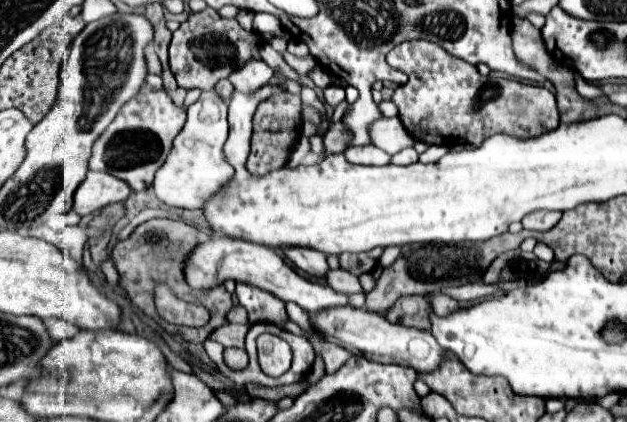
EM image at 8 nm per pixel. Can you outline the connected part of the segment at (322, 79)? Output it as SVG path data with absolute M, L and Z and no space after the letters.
M317 67L315 71L311 71L311 75L309 75L316 86L325 89L331 84L331 75L325 71L325 69L321 69L321 67Z

